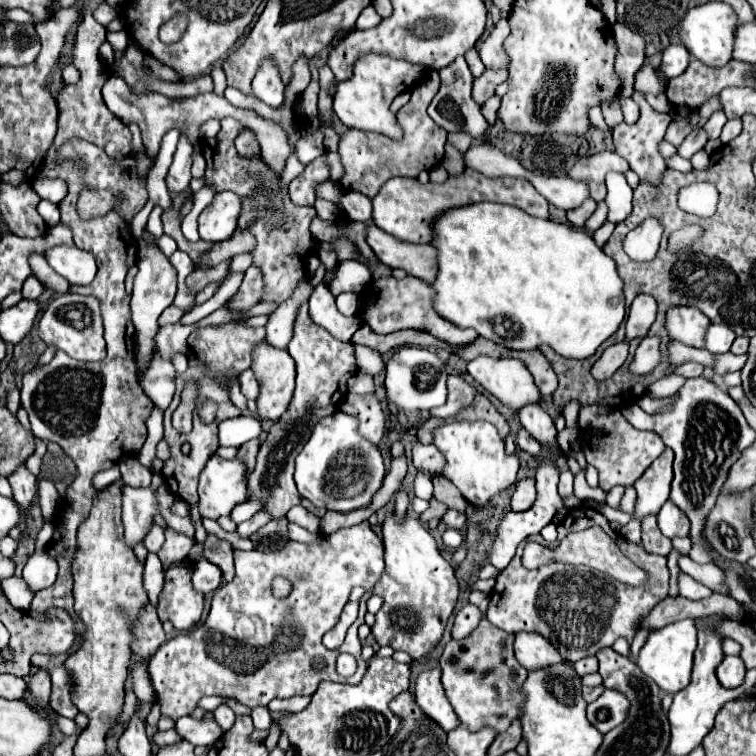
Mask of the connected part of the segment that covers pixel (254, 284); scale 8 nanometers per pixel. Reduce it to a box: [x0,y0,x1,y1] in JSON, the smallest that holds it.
[227,266,263,312]

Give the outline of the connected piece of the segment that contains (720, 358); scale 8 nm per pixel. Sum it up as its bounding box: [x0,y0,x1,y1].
[713,352,747,376]

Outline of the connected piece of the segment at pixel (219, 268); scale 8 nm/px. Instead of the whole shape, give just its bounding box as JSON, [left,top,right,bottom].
[185,260,231,294]

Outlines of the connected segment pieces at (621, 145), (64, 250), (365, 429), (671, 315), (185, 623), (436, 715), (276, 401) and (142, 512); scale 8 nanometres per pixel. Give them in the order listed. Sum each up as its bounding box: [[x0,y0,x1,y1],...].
[[613,90,671,188],[45,246,97,286],[341,394,387,444],[665,306,711,348],[159,566,203,630],[415,668,459,732],[251,340,295,420],[123,473,164,548]]

